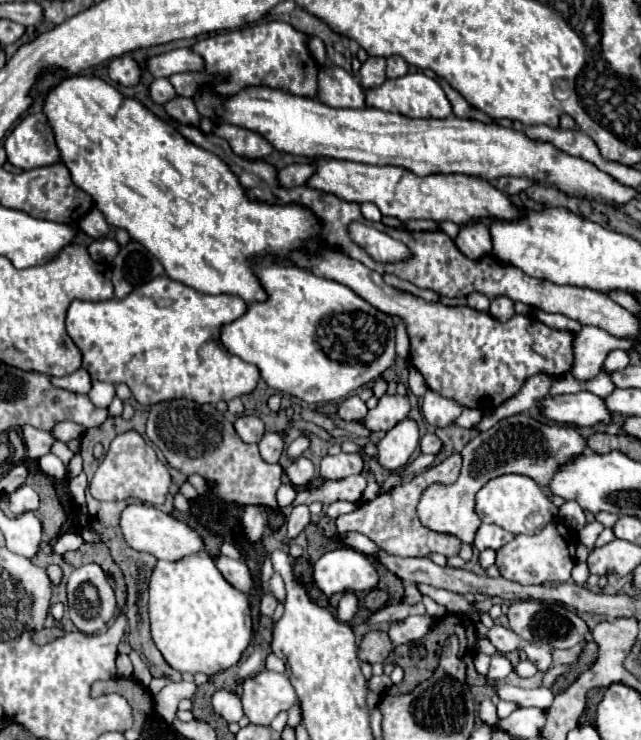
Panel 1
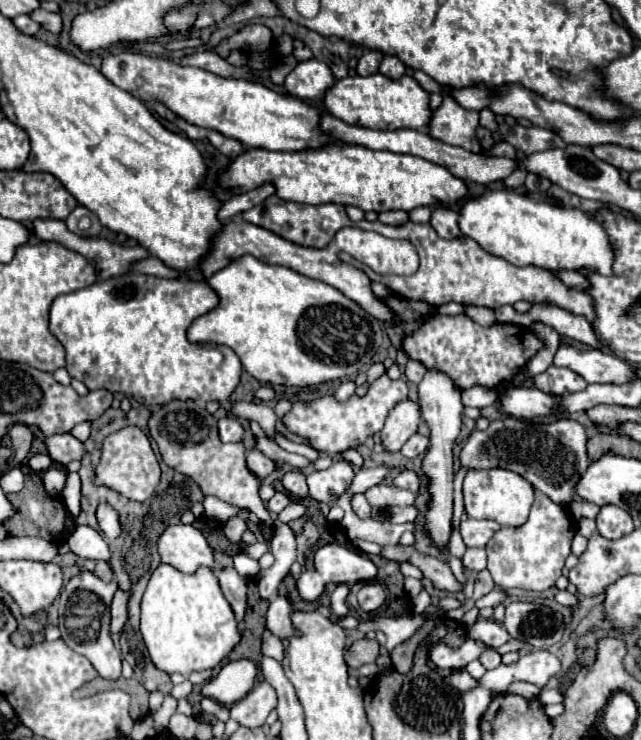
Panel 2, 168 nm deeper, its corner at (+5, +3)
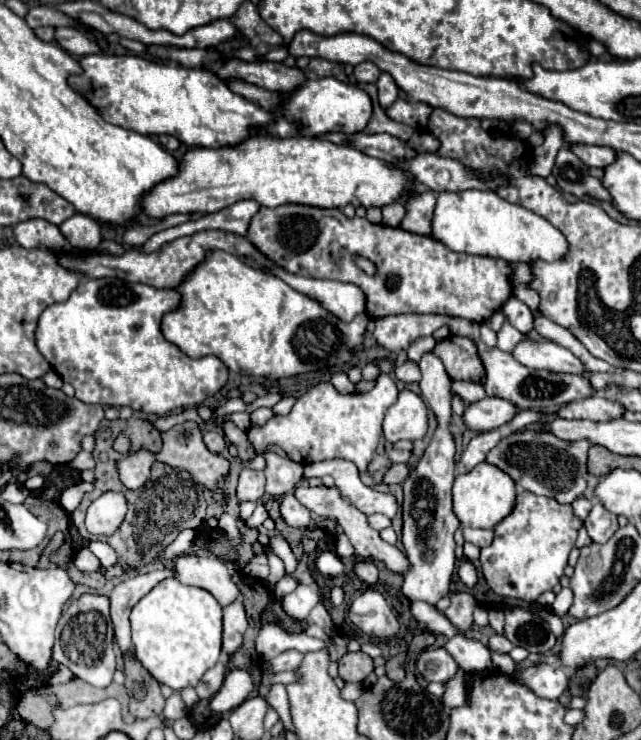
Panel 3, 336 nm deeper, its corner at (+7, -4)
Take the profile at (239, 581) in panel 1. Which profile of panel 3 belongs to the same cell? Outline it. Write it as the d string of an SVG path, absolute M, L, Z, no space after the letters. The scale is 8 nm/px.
M237 600L233 606L223 608L223 654L231 656L241 648L243 634L247 630L247 616L243 610L243 602Z

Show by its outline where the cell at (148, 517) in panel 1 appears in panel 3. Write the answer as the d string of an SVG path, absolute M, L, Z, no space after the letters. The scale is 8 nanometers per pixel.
M181 556L175 560L175 572L179 582L211 592L221 606L229 606L241 598L237 584L231 580L223 560L219 558Z

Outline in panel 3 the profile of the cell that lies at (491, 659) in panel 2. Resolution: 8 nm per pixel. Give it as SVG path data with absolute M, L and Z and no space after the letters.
M457 634L457 636L449 638L443 648L453 656L457 666L463 668L465 672L477 672L477 670L493 668L489 648L485 648L481 642L471 640L467 636Z

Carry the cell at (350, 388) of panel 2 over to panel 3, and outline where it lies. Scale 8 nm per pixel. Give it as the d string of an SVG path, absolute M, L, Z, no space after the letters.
M343 370L333 372L333 376L331 376L331 384L333 384L341 394L351 394L351 392L355 390L355 386L349 382L349 378L347 378L347 374L345 374Z

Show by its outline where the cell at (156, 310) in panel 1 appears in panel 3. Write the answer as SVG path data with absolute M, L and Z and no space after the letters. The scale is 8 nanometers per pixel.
M87 278L87 280L81 280L79 286L71 292L71 296L65 300L65 302L59 302L59 304L51 304L43 310L43 314L39 316L37 320L37 328L35 328L35 344L37 344L37 350L43 354L43 358L49 362L49 366L63 378L63 382L71 382L71 386L75 388L75 396L85 402L85 404L101 404L101 406L115 406L115 408L121 408L121 406L129 406L133 408L135 412L143 412L143 414L157 414L157 416L163 416L175 408L189 408L189 406L199 406L207 396L213 396L219 388L225 386L227 382L227 366L215 358L215 356L203 356L203 358L189 358L185 356L175 344L169 344L163 334L161 334L161 316L169 310L175 310L179 306L179 300L181 296L177 294L177 290L157 290L153 286L147 286L147 284L131 284L131 282L123 282L119 278Z

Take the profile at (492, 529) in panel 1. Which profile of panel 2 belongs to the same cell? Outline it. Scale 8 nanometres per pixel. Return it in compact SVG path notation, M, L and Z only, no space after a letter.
M467 519L461 523L461 537L467 547L485 547L487 541L501 529L497 521L491 519Z

